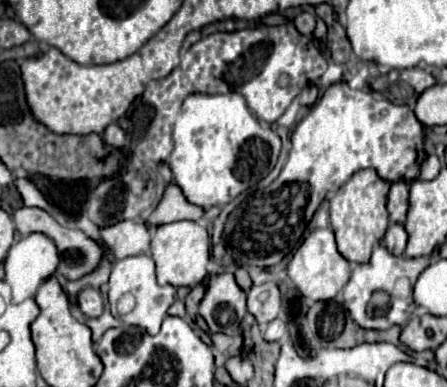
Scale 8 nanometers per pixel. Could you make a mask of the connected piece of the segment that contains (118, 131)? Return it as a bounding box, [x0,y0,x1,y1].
[102,124,122,148]

